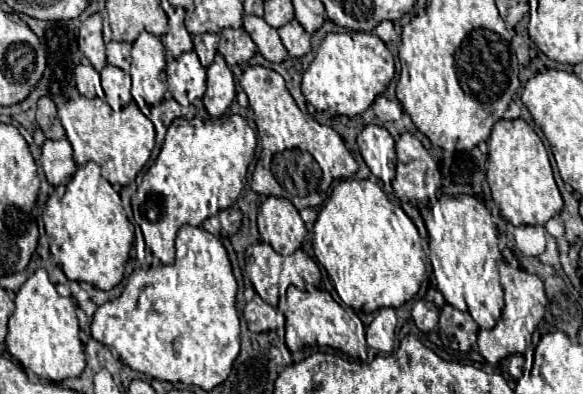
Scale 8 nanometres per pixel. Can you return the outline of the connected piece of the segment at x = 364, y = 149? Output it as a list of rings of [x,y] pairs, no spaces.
[[[367,124],[357,136],[357,146],[369,170],[389,186],[395,176],[395,144],[391,134],[383,126]]]

